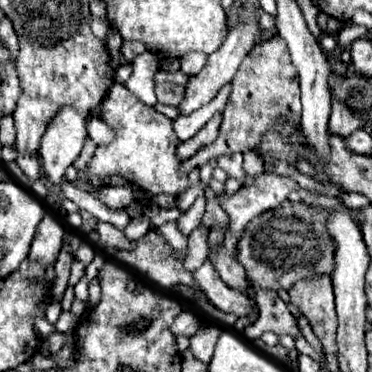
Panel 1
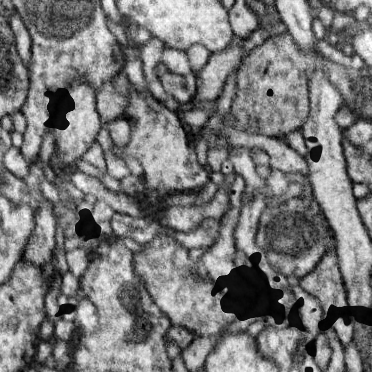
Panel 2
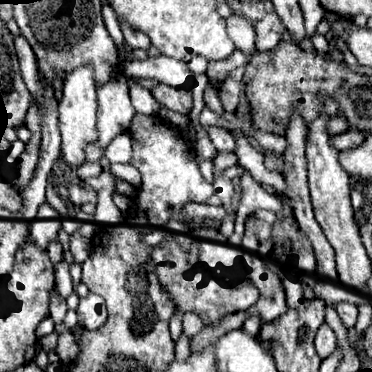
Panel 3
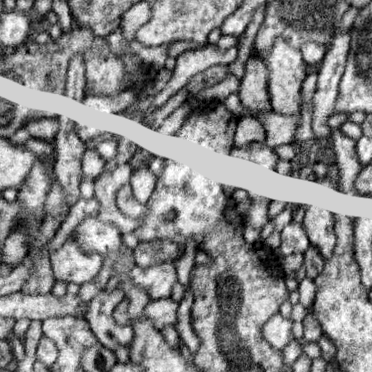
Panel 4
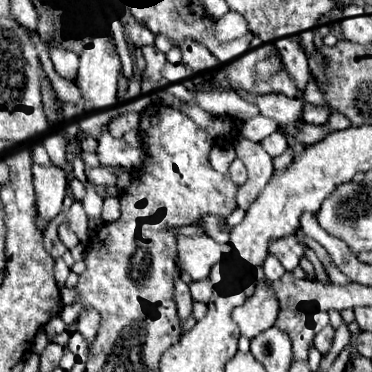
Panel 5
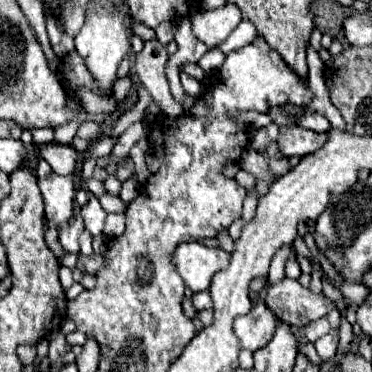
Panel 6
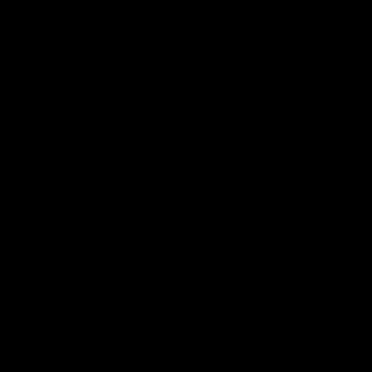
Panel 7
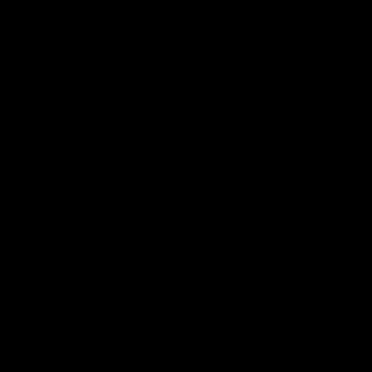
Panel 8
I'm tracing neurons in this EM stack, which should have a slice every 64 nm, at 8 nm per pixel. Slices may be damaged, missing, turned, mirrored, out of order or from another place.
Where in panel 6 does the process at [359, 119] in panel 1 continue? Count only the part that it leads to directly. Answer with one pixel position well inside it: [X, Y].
[315, 122]

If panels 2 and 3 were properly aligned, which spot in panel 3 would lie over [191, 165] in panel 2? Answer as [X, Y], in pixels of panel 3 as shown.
[189, 176]

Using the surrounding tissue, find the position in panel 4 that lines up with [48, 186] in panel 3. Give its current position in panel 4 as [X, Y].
[324, 167]

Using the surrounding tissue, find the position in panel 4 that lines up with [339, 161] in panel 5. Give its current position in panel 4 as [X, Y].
[26, 178]

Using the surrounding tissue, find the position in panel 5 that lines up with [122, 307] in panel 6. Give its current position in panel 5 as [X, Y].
[119, 298]

